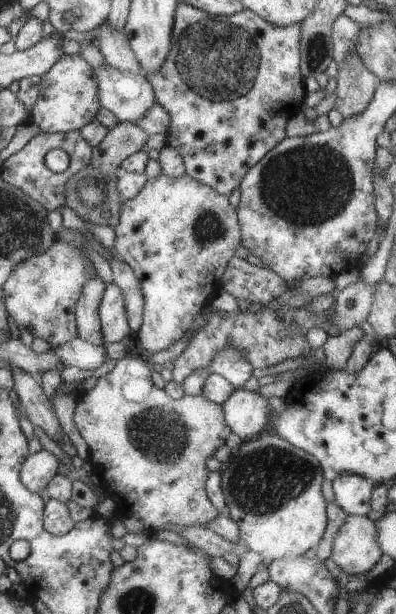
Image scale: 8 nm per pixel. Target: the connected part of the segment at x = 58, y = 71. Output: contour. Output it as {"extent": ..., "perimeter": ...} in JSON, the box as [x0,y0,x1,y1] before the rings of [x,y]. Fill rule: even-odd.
{"extent":[32,55,101,133],"perimeter":[[[64,55],[54,67],[41,77],[38,100],[32,108],[32,120],[42,132],[62,133],[80,131],[82,126],[97,120],[101,108],[98,100],[96,76],[88,62],[79,55]]]}

